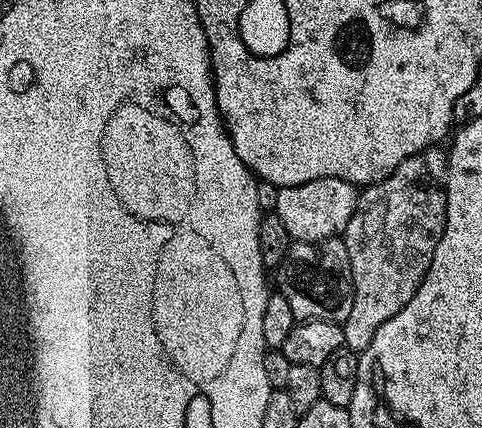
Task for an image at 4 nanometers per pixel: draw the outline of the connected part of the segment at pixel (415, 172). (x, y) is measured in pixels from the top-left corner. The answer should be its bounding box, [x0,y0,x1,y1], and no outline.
[341,147,447,354]

